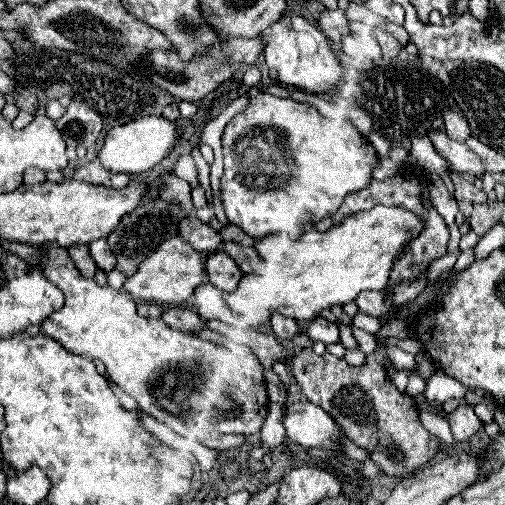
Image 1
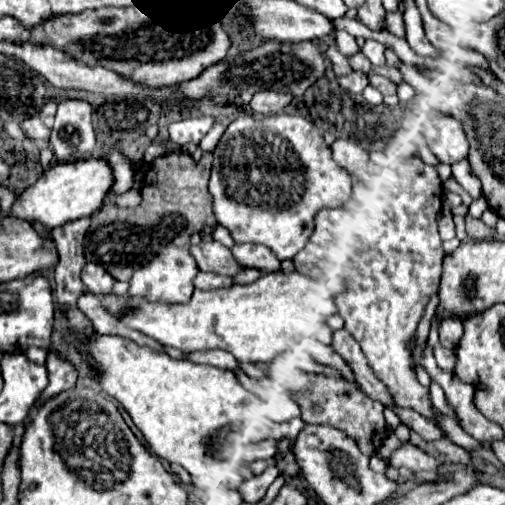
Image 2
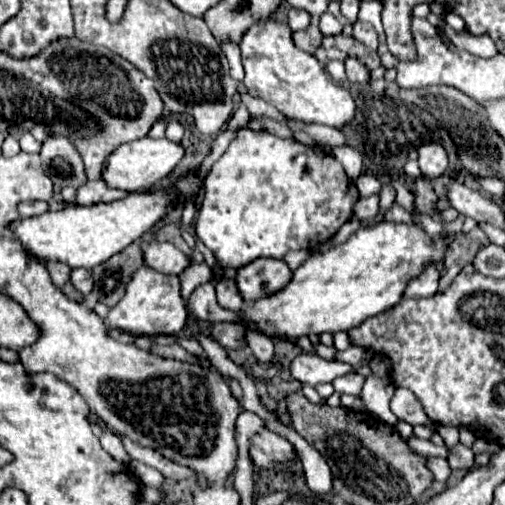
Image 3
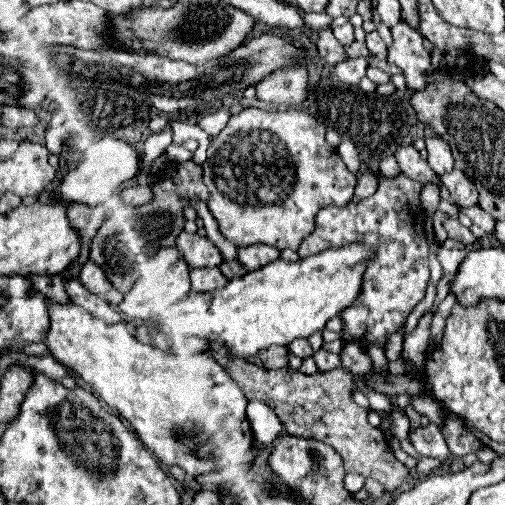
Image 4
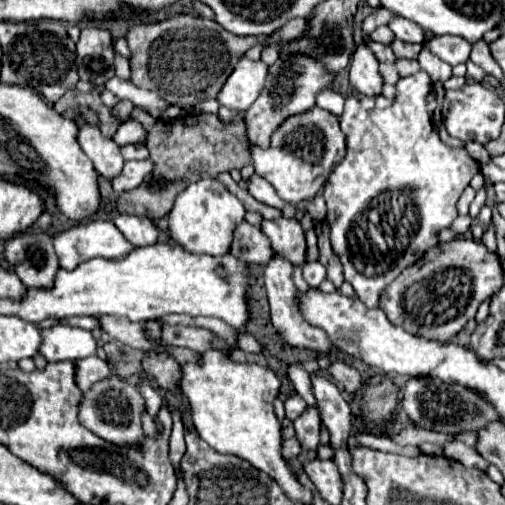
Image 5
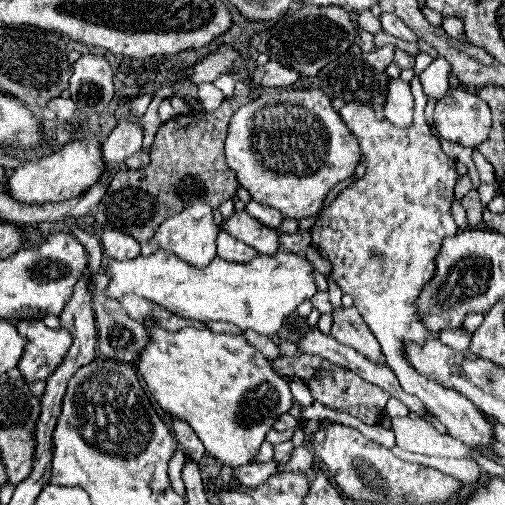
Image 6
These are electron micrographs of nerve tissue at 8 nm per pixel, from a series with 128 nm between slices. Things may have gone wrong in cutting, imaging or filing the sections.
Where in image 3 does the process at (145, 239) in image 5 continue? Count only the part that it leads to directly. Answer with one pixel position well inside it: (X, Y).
(83, 281)

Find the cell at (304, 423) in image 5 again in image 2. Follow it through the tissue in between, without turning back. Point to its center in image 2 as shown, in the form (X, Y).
(253, 491)

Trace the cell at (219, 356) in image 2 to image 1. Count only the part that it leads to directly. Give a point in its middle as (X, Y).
(182, 319)

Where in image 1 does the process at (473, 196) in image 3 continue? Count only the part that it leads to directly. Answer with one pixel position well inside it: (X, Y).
(457, 154)

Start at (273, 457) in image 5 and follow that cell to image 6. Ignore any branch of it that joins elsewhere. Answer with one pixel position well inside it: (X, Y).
(225, 389)

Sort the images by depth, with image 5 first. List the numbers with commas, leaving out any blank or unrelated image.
5, 6, 2, 4, 1, 3

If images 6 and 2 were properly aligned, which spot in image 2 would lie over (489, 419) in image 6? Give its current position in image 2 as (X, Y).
(478, 435)

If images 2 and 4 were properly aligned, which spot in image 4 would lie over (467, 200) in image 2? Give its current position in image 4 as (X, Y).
(460, 211)

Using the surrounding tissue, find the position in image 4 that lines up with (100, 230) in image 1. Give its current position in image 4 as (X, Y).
(88, 253)

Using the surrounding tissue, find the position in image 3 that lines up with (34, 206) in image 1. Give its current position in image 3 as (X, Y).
(17, 235)

